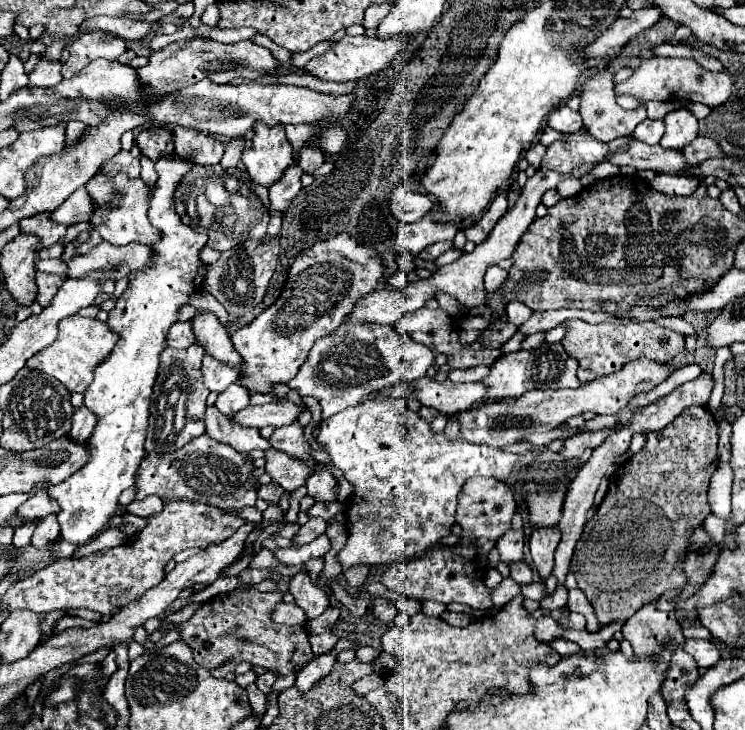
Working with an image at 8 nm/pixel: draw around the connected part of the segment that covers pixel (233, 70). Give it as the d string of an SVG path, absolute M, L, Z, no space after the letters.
M186 39L170 43L168 47L154 51L150 55L150 61L146 67L136 69L138 77L142 77L142 83L146 85L146 91L152 95L166 95L172 89L182 89L188 85L198 83L200 79L212 79L214 83L228 83L236 77L256 81L268 73L274 73L280 69L280 61L272 55L270 49L256 45L252 41L240 41L240 43L218 43L208 39Z

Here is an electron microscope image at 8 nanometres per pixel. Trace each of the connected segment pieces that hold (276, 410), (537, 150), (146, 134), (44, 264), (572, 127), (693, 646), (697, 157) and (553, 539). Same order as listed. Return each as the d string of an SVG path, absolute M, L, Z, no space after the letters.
M286 401L286 403L268 403L268 405L256 405L256 407L246 407L238 411L232 421L242 425L242 427L256 427L262 429L266 425L280 427L280 425L290 425L294 419L300 415L300 407Z
M532 143L532 145L528 147L528 151L526 151L526 161L528 161L532 167L540 169L544 153L546 153L546 147L544 147L542 143Z
M148 127L138 137L136 143L142 155L156 161L162 155L170 155L174 151L174 135L166 127Z
M52 259L52 261L40 261L36 263L38 271L46 271L46 273L54 273L54 275L66 275L68 273L68 263L64 259Z
M562 105L554 113L550 113L548 125L560 133L576 133L578 129L582 129L582 117L578 111Z
M686 639L684 641L684 651L690 653L696 659L700 669L712 667L714 663L718 663L721 659L718 649L706 639Z
M696 137L690 145L686 145L686 149L682 149L684 155L686 155L686 161L688 163L702 163L710 157L724 157L722 149L718 147L718 143L710 137Z
M542 527L534 529L530 535L530 553L532 561L540 573L542 579L546 579L552 573L554 567L554 551L560 543L560 531L558 527Z

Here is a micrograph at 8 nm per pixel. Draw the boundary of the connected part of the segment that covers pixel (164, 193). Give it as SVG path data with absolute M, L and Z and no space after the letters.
M158 159L156 161L156 171L158 171L156 187L158 189L154 193L154 199L150 199L148 217L150 217L150 223L162 231L162 241L154 245L156 257L152 259L150 267L144 271L136 271L130 277L130 287L116 299L116 307L110 311L108 325L112 331L116 331L120 335L120 341L116 343L114 353L102 365L96 367L94 381L90 383L90 387L84 393L86 407L98 417L94 433L86 441L88 461L74 475L70 475L66 481L62 481L58 485L52 485L48 481L38 483L32 487L32 491L26 493L30 497L34 497L38 491L46 491L54 501L58 501L58 505L60 505L58 521L62 527L60 537L64 541L70 541L76 547L84 547L84 545L92 543L100 535L100 531L108 527L110 519L118 511L118 497L122 495L122 491L126 491L128 487L134 485L134 473L138 469L138 463L142 461L142 455L146 455L144 439L146 439L146 427L148 427L148 415L150 415L148 407L150 407L152 387L156 381L158 359L160 359L162 349L166 347L164 345L166 331L174 321L178 321L178 307L188 301L190 293L200 289L202 279L204 279L206 265L198 259L198 251L206 245L208 237L204 233L198 233L198 231L190 229L188 225L184 225L172 207L174 187L182 179L182 175L186 175L188 169L190 169L188 159Z

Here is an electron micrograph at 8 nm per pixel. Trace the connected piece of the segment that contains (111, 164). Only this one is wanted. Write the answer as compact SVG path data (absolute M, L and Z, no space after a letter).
M120 149L112 159L108 159L96 175L106 175L106 177L116 177L118 173L126 173L130 179L140 177L140 157L132 157L128 151Z

